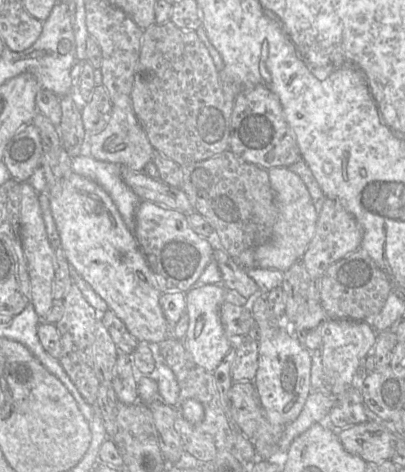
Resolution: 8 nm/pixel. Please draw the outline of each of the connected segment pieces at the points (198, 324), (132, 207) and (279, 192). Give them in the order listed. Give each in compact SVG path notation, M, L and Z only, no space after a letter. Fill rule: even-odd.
M207 284L192 287L186 292L185 299L189 325L183 345L198 366L213 373L233 346L233 341L226 335L220 319L220 309L225 303L225 286Z
M80 154L72 158L72 170L97 183L111 197L126 226L134 234L135 214L142 199L123 181L122 166L99 161L90 154Z
M274 167L268 170L278 216L270 240L253 249L256 267L285 272L304 255L311 242L318 214L310 193L302 179L287 167Z

